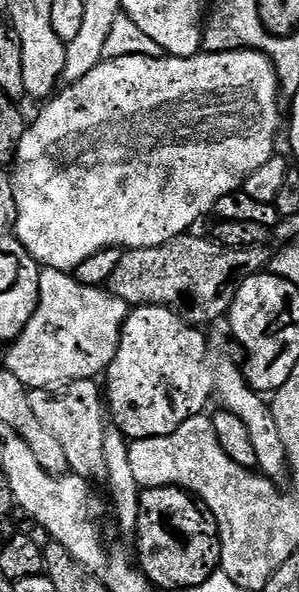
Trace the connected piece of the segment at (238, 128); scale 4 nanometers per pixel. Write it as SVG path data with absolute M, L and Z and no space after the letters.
M246 51L246 52L207 52L198 56L168 56L162 54L160 56L148 56L142 54L121 56L115 59L104 59L97 67L89 72L89 74L82 76L81 79L68 83L68 88L60 91L58 94L52 95L50 99L42 105L43 108L39 112L39 117L35 121L30 121L29 127L23 136L17 149L17 157L19 156L19 176L17 172L17 180L20 184L23 183L27 187L27 193L23 196L23 201L17 204L17 216L23 219L23 229L17 232L18 239L23 242L29 249L32 256L35 257L44 269L56 270L58 272L70 273L76 270L86 259L92 258L98 252L105 251L107 248L118 248L122 246L127 250L134 250L137 248L156 248L162 244L168 244L174 240L176 236L184 235L199 219L202 218L206 212L210 213L215 205L219 203L221 198L225 198L231 192L238 192L244 187L243 184L252 179L260 168L277 155L275 149L275 139L279 136L279 96L281 97L281 85L279 82L279 71L275 68L274 62L263 52Z

